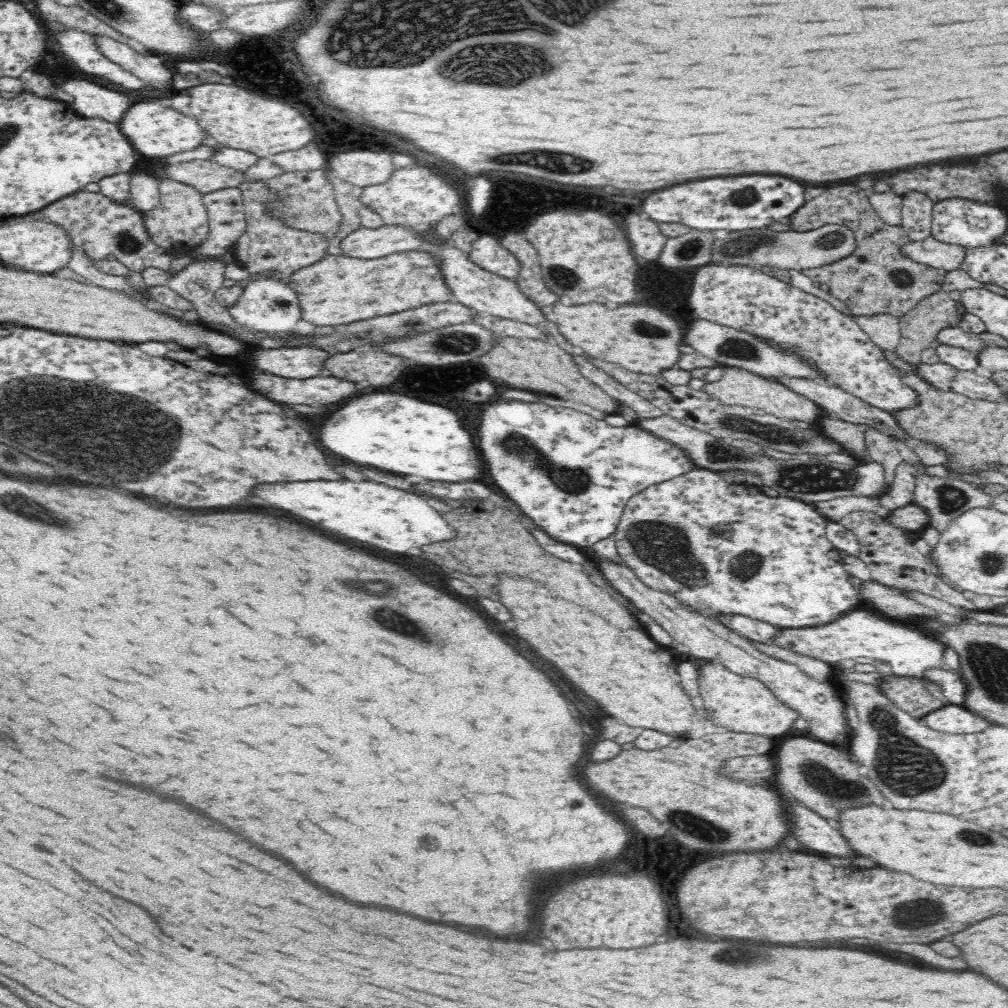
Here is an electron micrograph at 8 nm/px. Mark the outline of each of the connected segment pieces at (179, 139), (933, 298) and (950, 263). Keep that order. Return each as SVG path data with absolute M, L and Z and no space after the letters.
M140 102L126 110L120 119L119 128L134 151L152 161L160 160L178 154L178 152L186 152L186 150L200 147L207 135L194 116L186 116L178 114L178 112L176 109L170 110L168 106Z
M946 292L930 294L902 316L901 338L895 350L908 363L920 364L920 354L944 328L958 327L958 304Z
M932 235L924 240L911 240L900 251L916 262L947 272L960 268L966 256L966 247L936 240Z

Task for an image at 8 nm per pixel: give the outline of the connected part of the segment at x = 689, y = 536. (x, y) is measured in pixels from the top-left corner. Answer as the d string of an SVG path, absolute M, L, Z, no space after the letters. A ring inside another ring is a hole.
M696 466L683 475L654 484L652 488L645 488L628 499L616 530L612 534L620 562L628 565L646 586L674 595L680 603L710 618L716 619L717 616L724 616L724 614L736 614L750 616L750 618L762 620L778 628L804 628L804 626L828 624L832 620L838 620L844 612L852 610L860 602L860 596L848 582L849 574L844 570L841 552L834 548L825 535L827 519L816 512L812 504L804 504L804 501L793 498L782 498L782 495L779 495L780 498L770 498L770 496L764 496L761 490L757 488L754 490L754 488L756 488L754 485L746 483L726 483L716 474L716 471Z

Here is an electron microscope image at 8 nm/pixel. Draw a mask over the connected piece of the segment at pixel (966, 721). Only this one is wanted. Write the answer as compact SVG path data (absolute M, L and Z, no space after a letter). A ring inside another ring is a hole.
M960 705L948 706L936 709L935 711L925 714L922 723L932 730L940 730L940 732L982 732L990 726L990 722L986 722L984 718L974 716L975 713L970 712L966 708L960 708Z

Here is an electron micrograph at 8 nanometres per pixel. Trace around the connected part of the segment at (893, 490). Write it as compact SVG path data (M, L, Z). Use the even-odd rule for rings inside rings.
M902 461L895 470L895 477L886 494L880 496L880 506L893 511L913 502L916 484L916 465Z

